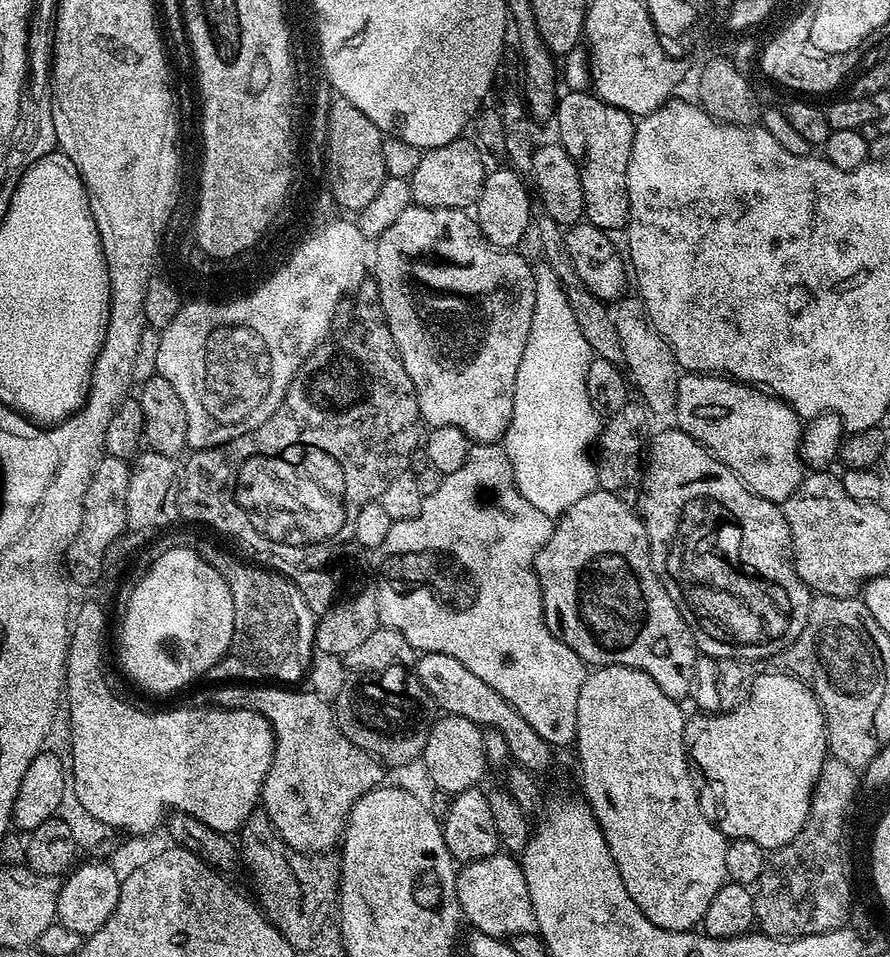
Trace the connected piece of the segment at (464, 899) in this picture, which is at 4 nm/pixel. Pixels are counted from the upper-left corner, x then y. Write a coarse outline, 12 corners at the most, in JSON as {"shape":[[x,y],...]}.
{"shape":[[497,852],[457,873],[461,913],[507,940],[537,933],[524,869]]}

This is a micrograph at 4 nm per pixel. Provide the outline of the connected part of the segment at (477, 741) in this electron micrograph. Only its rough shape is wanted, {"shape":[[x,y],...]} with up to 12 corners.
{"shape":[[441,715],[423,764],[441,793],[477,787],[484,729]]}

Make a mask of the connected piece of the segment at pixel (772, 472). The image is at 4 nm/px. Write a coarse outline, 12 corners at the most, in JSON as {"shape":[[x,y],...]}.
{"shape":[[684,374],[675,427],[783,505],[801,417],[723,374]]}

